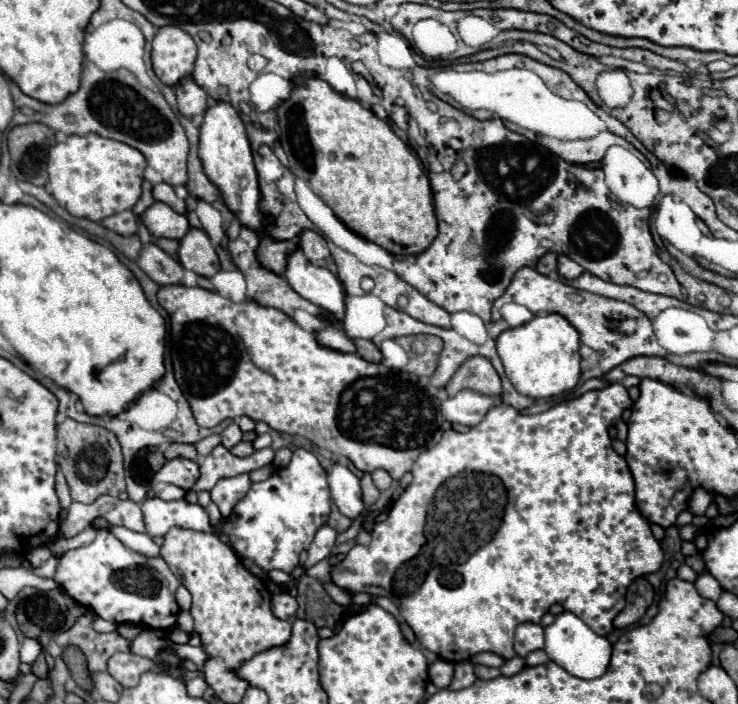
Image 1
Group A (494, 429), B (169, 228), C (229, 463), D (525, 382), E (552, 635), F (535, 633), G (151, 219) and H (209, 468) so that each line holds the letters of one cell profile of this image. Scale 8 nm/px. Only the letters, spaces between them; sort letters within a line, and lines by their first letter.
A
B G
C H
D
E
F

